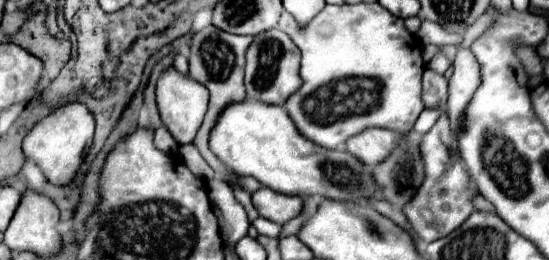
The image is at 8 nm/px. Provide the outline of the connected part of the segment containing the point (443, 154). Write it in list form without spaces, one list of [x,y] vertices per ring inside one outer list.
[[[442,114],[438,122],[432,126],[432,130],[422,136],[420,152],[426,164],[426,178],[418,188],[416,196],[412,198],[412,202],[408,202],[404,208],[404,214],[410,220],[414,232],[424,242],[434,242],[438,238],[448,236],[448,232],[454,232],[474,212],[472,198],[478,194],[474,180],[468,176],[456,152],[446,146],[446,140],[452,140],[452,130],[448,124],[448,116]]]

